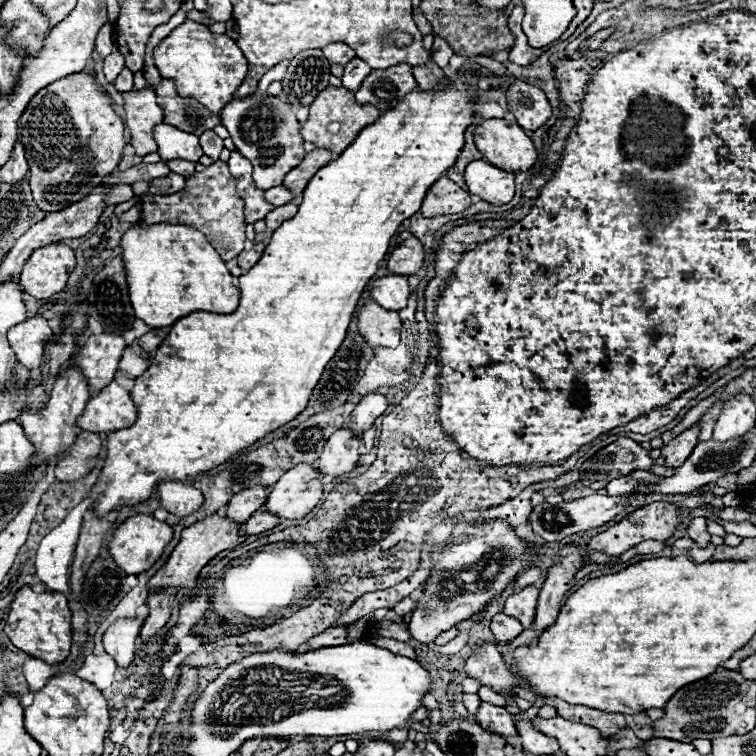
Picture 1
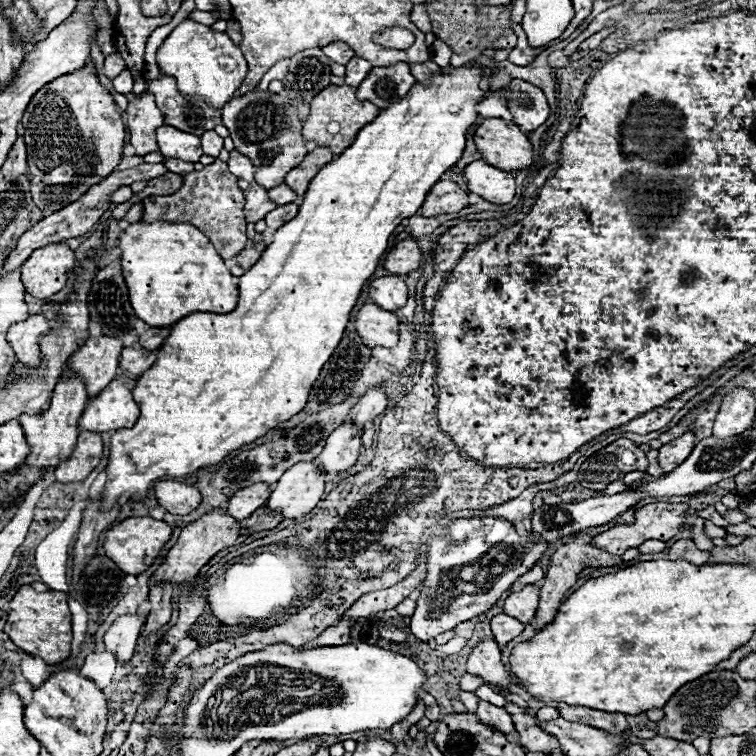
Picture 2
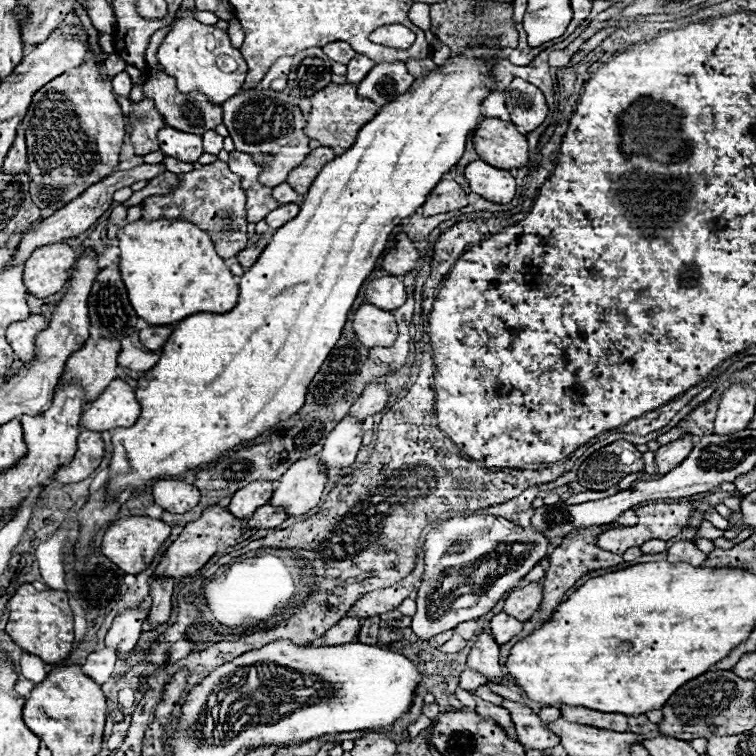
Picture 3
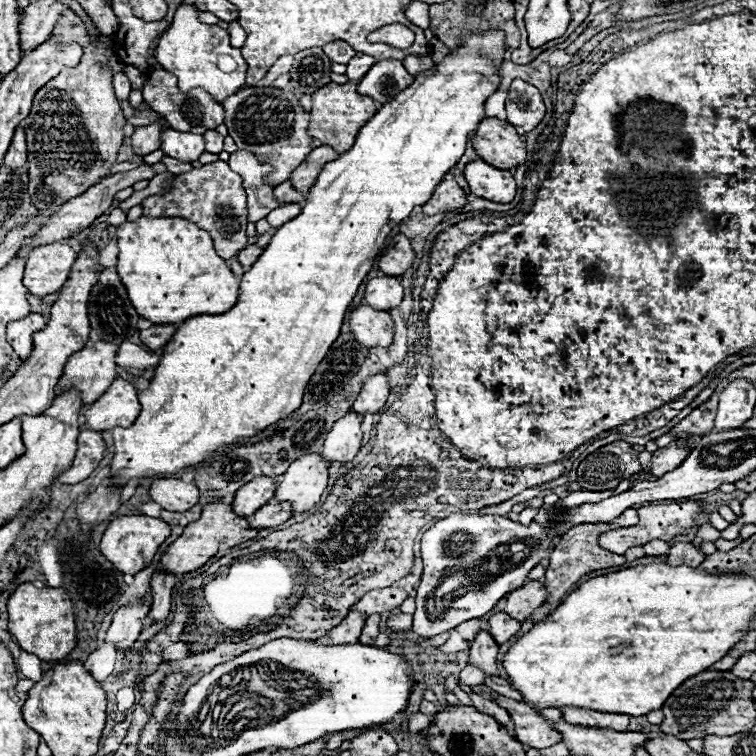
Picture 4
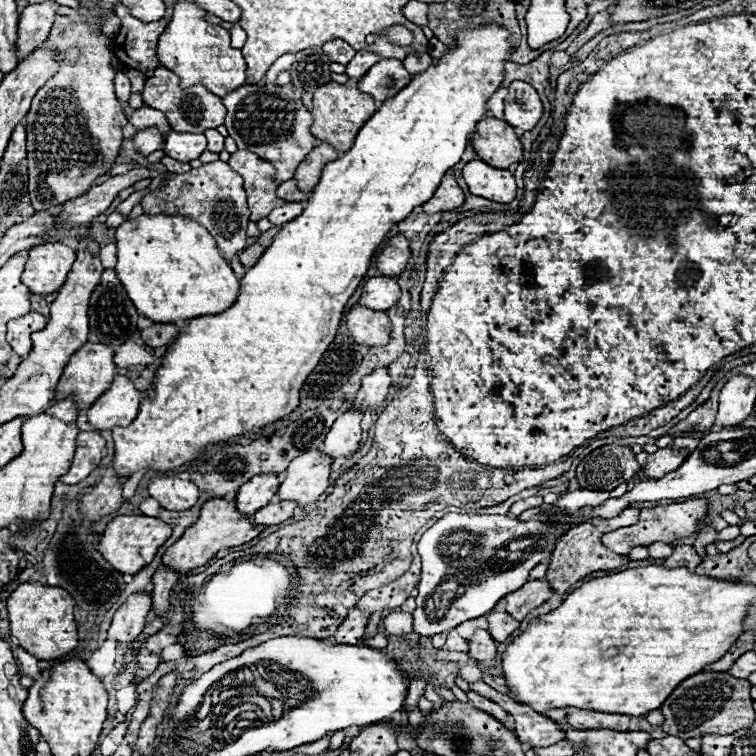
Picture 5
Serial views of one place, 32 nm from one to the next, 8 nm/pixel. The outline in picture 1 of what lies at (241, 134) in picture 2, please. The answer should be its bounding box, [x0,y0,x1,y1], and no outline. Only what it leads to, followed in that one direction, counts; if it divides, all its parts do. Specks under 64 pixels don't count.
[220,94,306,190]

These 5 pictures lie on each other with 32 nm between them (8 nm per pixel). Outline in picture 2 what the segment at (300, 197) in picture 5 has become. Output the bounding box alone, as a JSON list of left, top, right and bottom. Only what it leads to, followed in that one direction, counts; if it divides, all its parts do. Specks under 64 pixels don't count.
[268,184,298,204]

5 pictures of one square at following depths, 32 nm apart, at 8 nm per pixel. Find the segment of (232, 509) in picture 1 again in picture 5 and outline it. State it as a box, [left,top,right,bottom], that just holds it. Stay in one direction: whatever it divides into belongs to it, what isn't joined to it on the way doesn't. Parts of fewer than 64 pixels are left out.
[236,474,280,516]

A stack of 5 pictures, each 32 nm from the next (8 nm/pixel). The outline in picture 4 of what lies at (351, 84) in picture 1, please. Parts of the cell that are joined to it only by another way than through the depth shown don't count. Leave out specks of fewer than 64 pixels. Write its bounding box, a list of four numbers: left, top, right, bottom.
[348,54,376,82]

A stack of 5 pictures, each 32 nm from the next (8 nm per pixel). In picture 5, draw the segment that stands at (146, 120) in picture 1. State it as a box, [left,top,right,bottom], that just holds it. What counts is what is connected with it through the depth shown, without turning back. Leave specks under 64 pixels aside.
[132,126,162,156]

